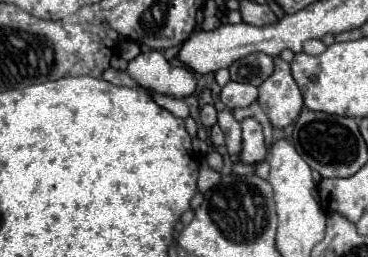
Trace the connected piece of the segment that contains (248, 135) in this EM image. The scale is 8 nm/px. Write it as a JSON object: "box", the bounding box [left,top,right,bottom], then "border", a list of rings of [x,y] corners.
{"box":[238,118,268,164],"border":[[[254,118],[242,120],[242,150],[238,154],[242,164],[262,164],[266,162],[268,148],[264,144],[262,126]]]}

